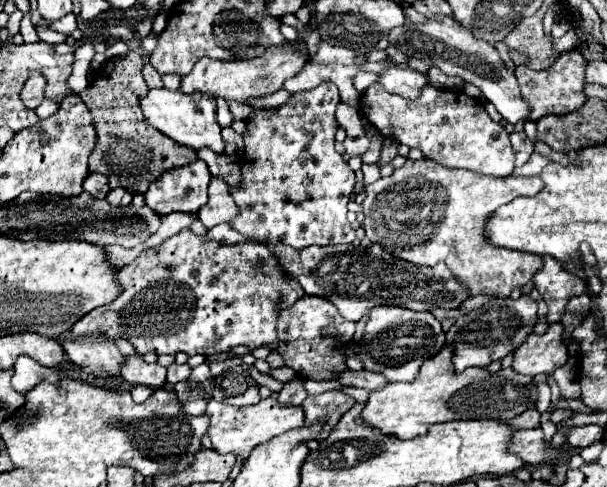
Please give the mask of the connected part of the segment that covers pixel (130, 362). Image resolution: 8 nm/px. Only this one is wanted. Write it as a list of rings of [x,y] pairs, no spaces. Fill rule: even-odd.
[[[126,358],[122,378],[130,384],[146,384],[158,390],[166,384],[166,368],[162,368],[160,364],[146,364],[140,358]]]

